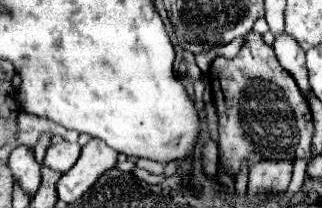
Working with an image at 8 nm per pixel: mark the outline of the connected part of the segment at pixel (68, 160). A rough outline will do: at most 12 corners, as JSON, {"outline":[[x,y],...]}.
{"outline":[[68,141],[52,143],[44,165],[60,173],[80,157],[80,145]]}

